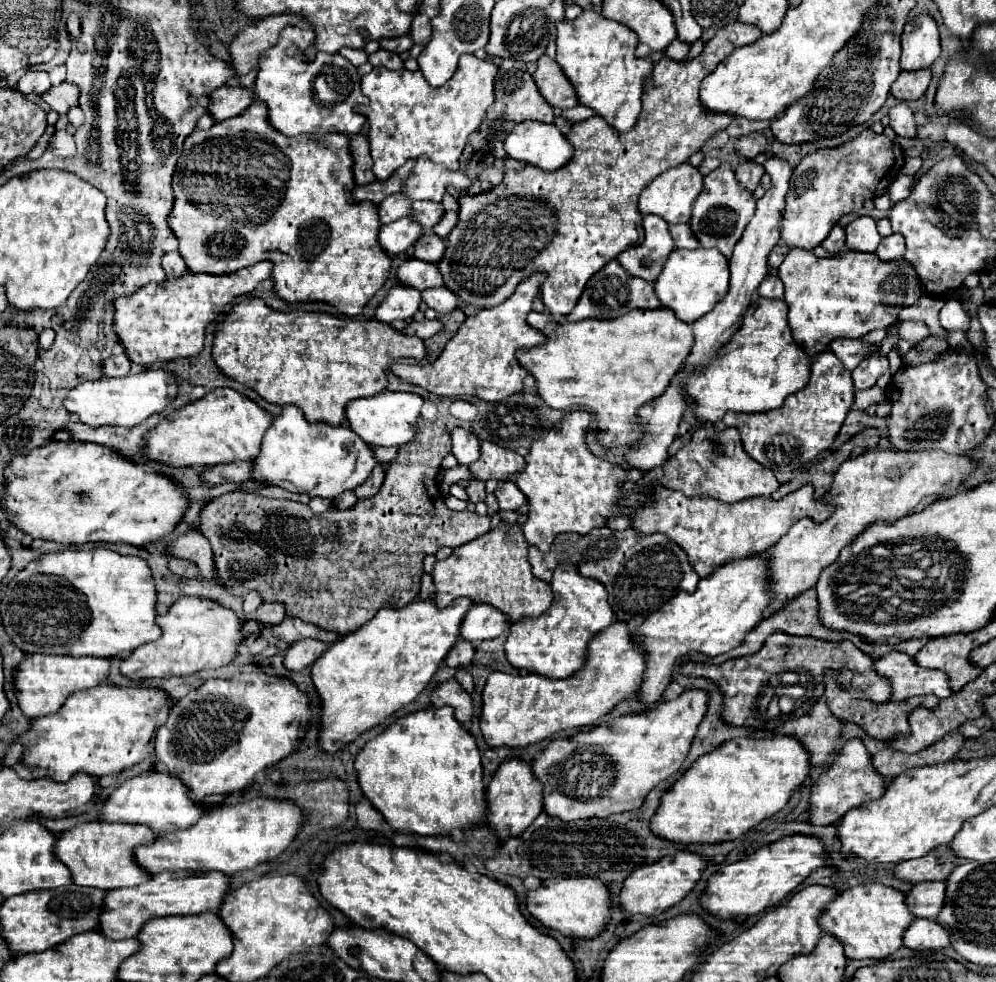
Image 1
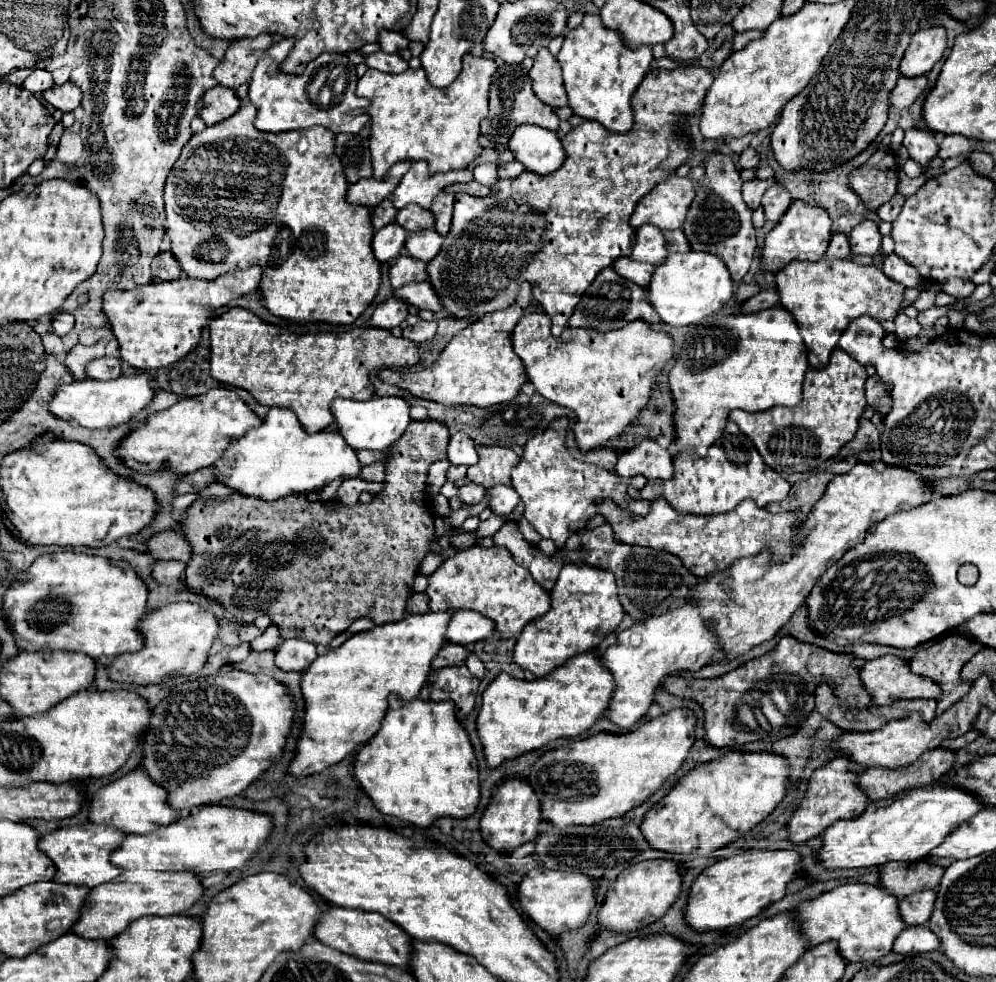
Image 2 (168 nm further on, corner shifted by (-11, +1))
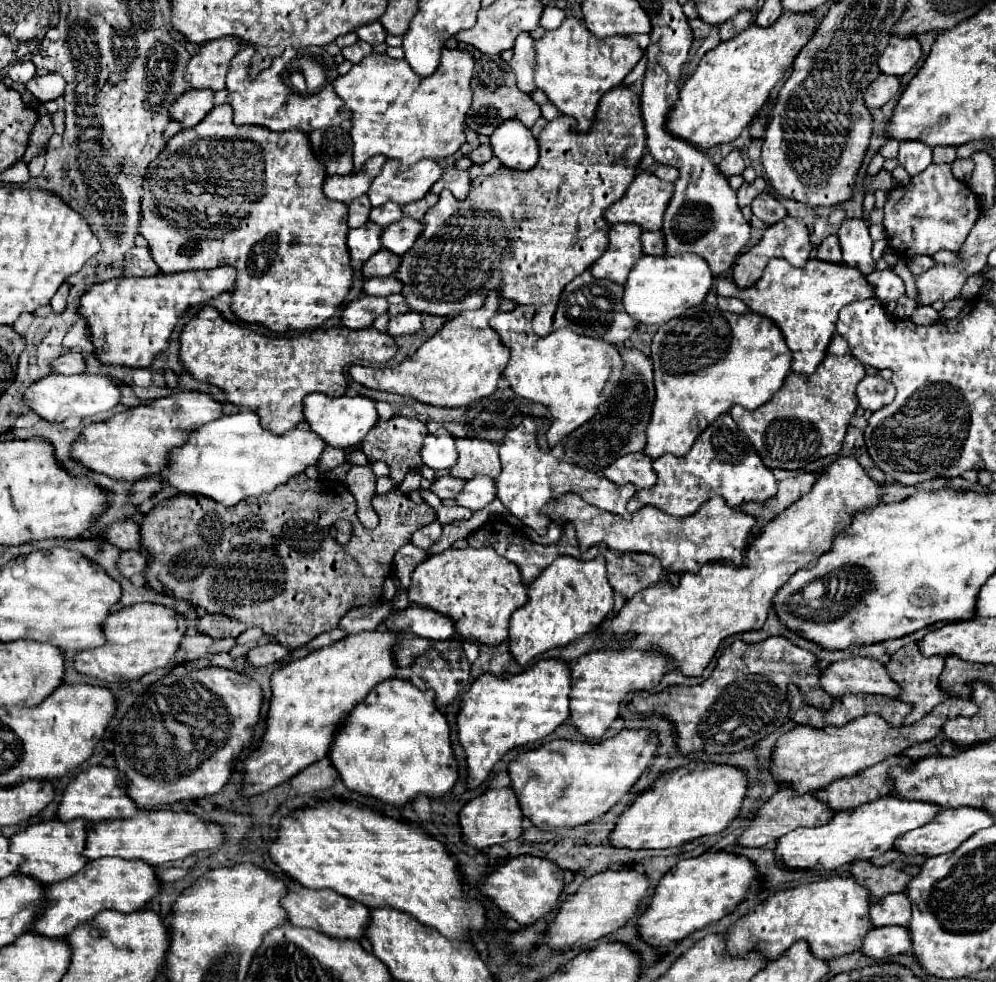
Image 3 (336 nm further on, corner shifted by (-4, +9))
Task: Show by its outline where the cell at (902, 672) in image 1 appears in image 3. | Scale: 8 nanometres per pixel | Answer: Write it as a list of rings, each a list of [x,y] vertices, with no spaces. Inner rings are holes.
[[[847,657],[831,663],[821,671],[821,689],[833,697],[845,693],[897,695],[897,685],[889,681],[885,665],[869,657]]]

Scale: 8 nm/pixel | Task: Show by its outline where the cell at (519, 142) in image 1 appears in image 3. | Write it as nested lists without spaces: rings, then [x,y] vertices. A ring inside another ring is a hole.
[[[517,119],[505,121],[493,131],[491,147],[493,155],[501,161],[503,167],[527,171],[537,163],[539,149],[533,133]]]

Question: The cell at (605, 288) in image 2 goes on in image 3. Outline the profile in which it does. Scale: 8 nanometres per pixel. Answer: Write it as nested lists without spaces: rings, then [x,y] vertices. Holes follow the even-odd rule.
[[[589,271],[565,285],[553,319],[553,329],[559,327],[569,327],[577,335],[603,339],[611,345],[621,345],[635,333],[635,321],[625,313],[625,309],[621,309],[621,285],[611,281],[597,281]]]

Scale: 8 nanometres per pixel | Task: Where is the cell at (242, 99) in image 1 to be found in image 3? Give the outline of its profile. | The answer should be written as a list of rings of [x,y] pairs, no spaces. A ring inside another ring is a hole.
[[[185,91],[173,105],[169,107],[169,115],[173,121],[179,121],[185,129],[195,127],[209,111],[213,109],[213,91]]]

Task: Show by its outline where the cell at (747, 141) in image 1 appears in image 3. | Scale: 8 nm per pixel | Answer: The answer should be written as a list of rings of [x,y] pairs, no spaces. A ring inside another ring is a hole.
[[[733,149],[725,159],[721,159],[721,163],[717,165],[719,173],[725,175],[725,177],[731,177],[731,175],[741,175],[743,169],[745,169],[745,163],[743,163],[743,157],[741,157],[741,151],[739,149]]]

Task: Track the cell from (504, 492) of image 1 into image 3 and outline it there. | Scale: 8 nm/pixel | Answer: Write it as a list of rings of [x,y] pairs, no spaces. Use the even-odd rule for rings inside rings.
[[[473,477],[465,483],[461,493],[453,499],[459,507],[467,507],[471,511],[479,511],[495,499],[493,479],[489,477]]]

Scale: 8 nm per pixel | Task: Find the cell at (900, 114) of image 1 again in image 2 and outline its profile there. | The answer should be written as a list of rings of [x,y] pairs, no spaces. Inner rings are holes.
[[[908,129],[906,137],[904,137],[904,145],[910,151],[910,157],[914,161],[918,161],[922,167],[926,167],[930,163],[932,157],[936,157],[938,153],[938,145],[936,145],[936,137],[932,131],[922,131],[922,129]]]

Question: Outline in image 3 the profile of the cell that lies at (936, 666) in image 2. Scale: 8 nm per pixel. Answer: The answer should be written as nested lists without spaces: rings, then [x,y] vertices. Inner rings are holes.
[[[911,643],[911,645],[905,645],[903,649],[899,649],[885,665],[889,677],[901,687],[901,693],[897,695],[897,699],[913,705],[913,711],[903,719],[903,725],[913,725],[915,721],[925,717],[933,707],[937,707],[939,703],[943,703],[947,699],[947,693],[941,691],[937,685],[943,661],[945,661],[945,657],[921,657],[917,643]]]

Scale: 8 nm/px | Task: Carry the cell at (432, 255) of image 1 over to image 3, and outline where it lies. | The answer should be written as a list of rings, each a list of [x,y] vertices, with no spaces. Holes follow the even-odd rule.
[[[403,217],[403,221],[395,221],[383,229],[381,245],[395,255],[403,255],[413,245],[413,241],[417,241],[415,237],[419,237],[421,229],[423,225],[419,221]]]

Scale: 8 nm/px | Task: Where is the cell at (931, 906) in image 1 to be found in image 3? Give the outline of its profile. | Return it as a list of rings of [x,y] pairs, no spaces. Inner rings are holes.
[[[895,893],[883,897],[881,901],[873,903],[869,909],[873,927],[889,927],[889,925],[905,927],[909,923],[909,899],[905,897],[905,893]]]

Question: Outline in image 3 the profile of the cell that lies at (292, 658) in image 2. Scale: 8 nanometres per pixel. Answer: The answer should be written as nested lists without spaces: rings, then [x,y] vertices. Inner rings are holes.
[[[265,643],[265,645],[257,645],[253,649],[249,649],[245,653],[247,661],[253,665],[253,667],[263,667],[263,665],[271,665],[275,661],[281,661],[285,655],[289,655],[289,651],[279,645],[279,643]]]

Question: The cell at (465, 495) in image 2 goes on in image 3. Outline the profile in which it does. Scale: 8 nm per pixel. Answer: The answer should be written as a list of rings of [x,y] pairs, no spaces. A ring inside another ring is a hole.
[[[439,475],[433,483],[431,483],[431,491],[441,499],[453,499],[457,497],[457,493],[461,491],[461,485],[465,485],[465,481],[457,481],[451,475]]]

